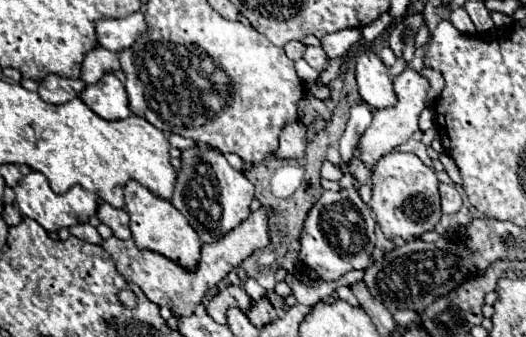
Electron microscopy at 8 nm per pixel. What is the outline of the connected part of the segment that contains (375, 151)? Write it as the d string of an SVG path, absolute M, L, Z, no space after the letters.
M404 69L398 77L392 79L392 83L394 83L396 99L398 99L396 105L394 107L386 107L386 109L378 109L374 113L372 125L364 131L362 139L358 141L358 159L366 167L374 167L380 157L388 155L392 149L396 149L398 145L406 143L418 131L418 115L424 109L424 97L426 97L428 81L416 71Z

